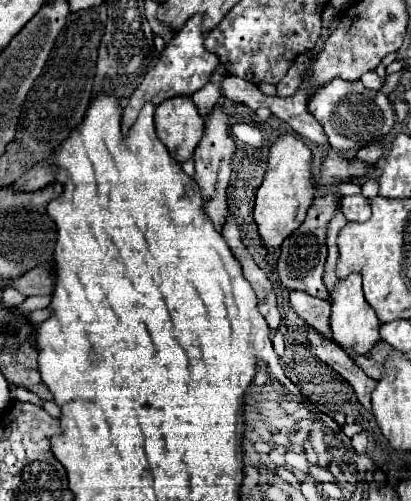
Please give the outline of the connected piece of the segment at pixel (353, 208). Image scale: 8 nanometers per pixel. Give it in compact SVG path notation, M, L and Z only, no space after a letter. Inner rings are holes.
M362 194L344 196L340 210L344 212L346 220L350 220L350 222L364 222L370 218L370 204L364 200Z

